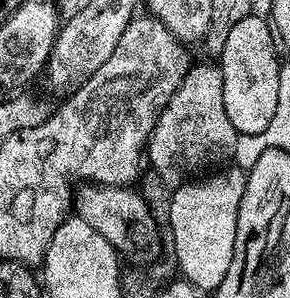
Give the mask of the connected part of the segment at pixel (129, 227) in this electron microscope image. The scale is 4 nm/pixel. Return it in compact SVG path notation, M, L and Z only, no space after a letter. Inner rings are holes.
M81 183L76 186L73 194L72 208L76 216L83 219L103 239L115 247L118 254L133 253L140 241L160 242L162 230L149 210L148 203L141 197L136 188L123 185L99 185L96 183Z

